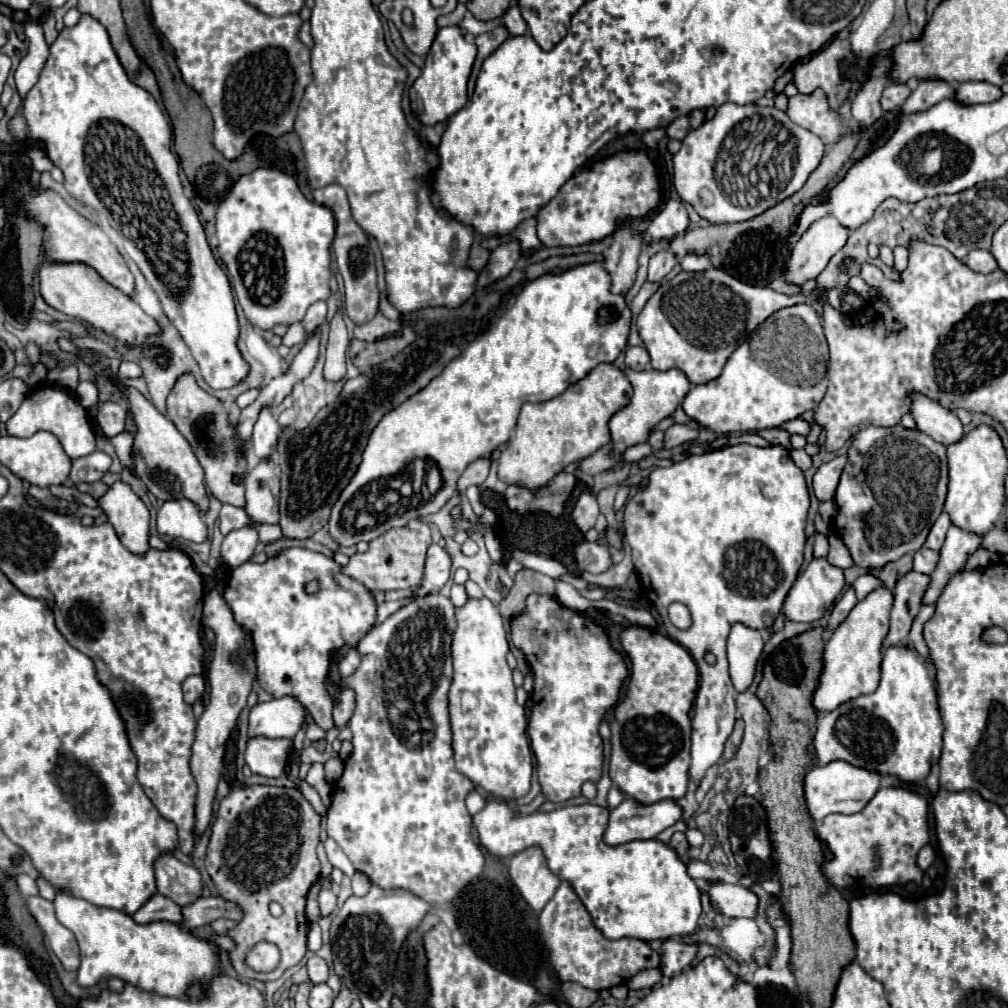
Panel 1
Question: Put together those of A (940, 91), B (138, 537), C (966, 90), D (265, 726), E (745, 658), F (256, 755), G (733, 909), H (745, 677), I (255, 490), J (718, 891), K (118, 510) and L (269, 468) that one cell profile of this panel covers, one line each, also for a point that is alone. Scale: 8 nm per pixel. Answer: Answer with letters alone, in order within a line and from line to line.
A
B K
C
D
E H
F
G J
I L

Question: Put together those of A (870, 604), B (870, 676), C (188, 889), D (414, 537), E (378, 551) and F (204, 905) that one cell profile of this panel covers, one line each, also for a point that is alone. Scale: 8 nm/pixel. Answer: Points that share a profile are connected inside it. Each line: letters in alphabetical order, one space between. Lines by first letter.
A B
C
D E
F

